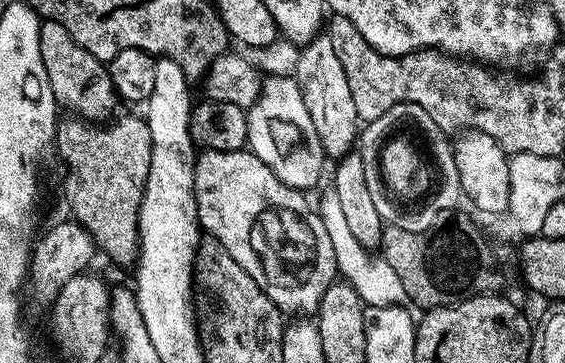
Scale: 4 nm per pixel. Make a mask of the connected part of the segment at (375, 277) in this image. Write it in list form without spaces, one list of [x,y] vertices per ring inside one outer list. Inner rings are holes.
[[[333,185],[325,186],[319,204],[317,203],[317,211],[320,219],[323,220],[327,236],[331,239],[338,273],[344,281],[352,284],[352,287],[359,293],[362,302],[371,307],[403,307],[414,326],[421,323],[425,311],[407,296],[407,292],[404,292],[403,284],[400,283],[400,279],[395,275],[395,270],[384,260],[376,257],[373,259],[372,253],[365,246],[360,245],[359,240],[356,240],[355,236],[352,235],[344,211],[342,211],[339,192],[335,191]]]

